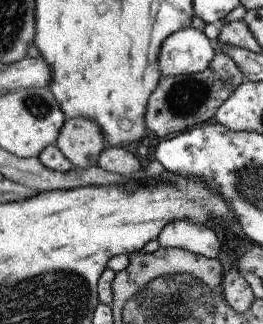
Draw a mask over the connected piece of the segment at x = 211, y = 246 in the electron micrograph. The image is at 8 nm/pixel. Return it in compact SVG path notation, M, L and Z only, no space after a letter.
M188 220L171 221L157 235L161 247L183 249L194 255L215 259L221 244L210 226Z

